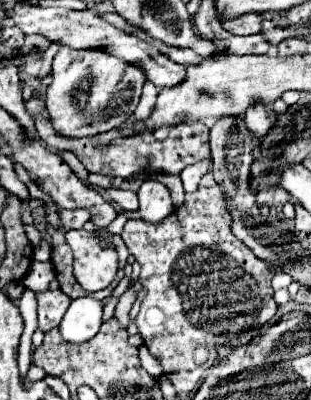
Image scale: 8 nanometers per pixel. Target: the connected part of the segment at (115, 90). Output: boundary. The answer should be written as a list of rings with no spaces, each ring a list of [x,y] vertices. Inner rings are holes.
[[[68,45],[60,47],[52,63],[52,83],[44,101],[54,129],[66,137],[88,137],[122,125],[136,109],[146,73],[138,65],[126,65],[106,49],[76,51]]]

